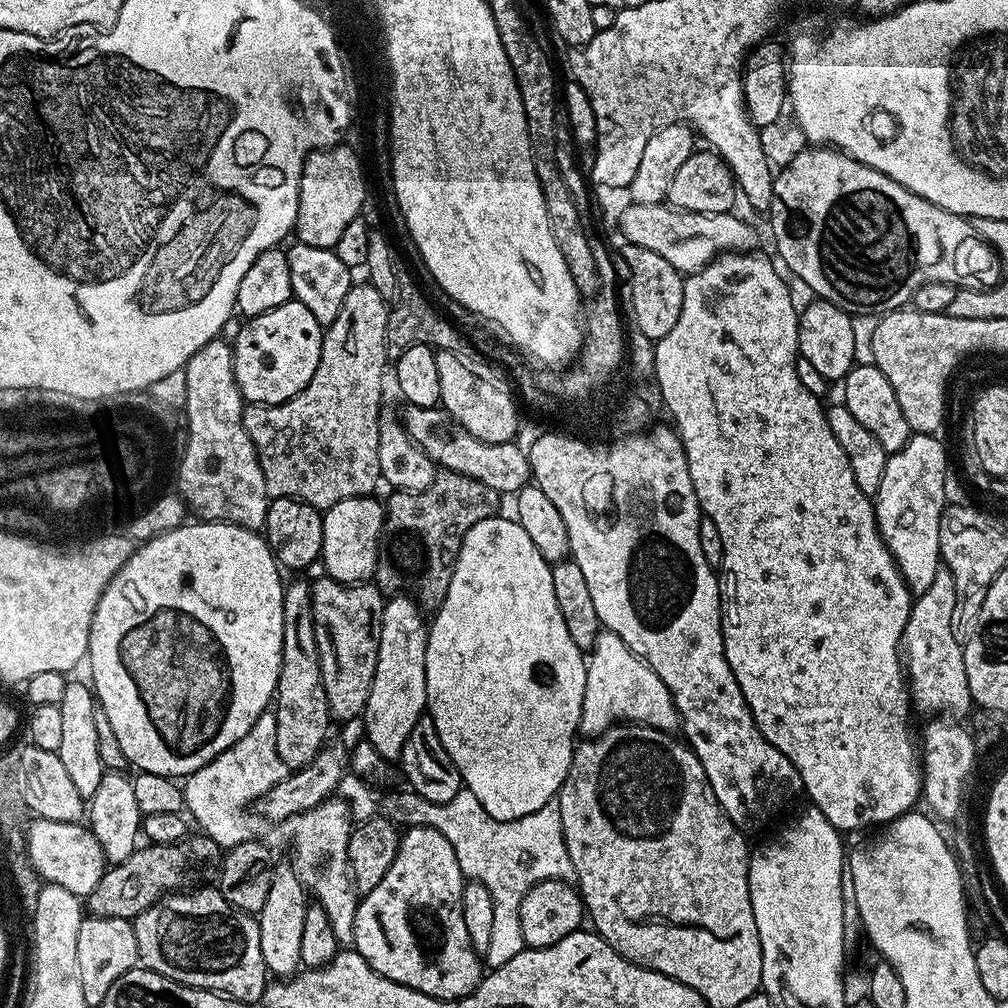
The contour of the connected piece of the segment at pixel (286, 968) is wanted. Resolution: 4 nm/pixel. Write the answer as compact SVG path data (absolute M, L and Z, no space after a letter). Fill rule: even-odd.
M290 866L277 867L272 873L270 894L266 894L266 906L258 913L260 922L262 957L269 973L292 974L301 967L302 922L306 920L306 910L310 906L310 896L298 874Z

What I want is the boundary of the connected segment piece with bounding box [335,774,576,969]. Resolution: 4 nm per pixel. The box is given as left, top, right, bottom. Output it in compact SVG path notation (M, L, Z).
M346 774L342 778L342 782L338 782L335 790L335 795L343 800L348 806L349 812L352 813L353 821L359 822L362 820L369 820L375 816L382 816L392 821L393 824L399 826L401 829L407 830L410 828L433 828L438 830L438 834L442 834L442 838L446 838L446 842L450 842L450 846L454 846L454 854L458 858L458 866L462 870L462 874L468 880L477 880L482 882L482 886L486 886L486 890L490 890L492 901L494 902L494 923L492 929L492 937L490 937L490 947L482 953L482 960L489 969L497 968L498 966L506 966L506 962L510 962L510 958L514 958L514 954L518 954L522 947L520 938L520 907L522 906L522 898L534 885L543 880L567 880L569 882L575 881L576 871L574 870L574 862L570 862L570 854L566 850L566 842L562 834L562 814L560 813L559 803L553 802L542 806L542 810L534 810L534 814L526 814L526 818L514 818L510 822L502 822L498 818L494 818L490 812L482 810L482 802L478 802L478 798L474 798L474 794L470 794L467 790L462 790L458 794L454 794L454 798L450 798L450 802L439 804L438 802L430 802L426 798L422 798L416 792L411 790L403 790L404 792L384 792L388 790L381 790L379 787L368 784L361 778L353 774Z

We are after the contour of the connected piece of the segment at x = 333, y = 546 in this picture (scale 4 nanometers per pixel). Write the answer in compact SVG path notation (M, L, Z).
M375 495L346 498L323 509L320 560L324 564L323 571L331 580L343 584L363 584L375 577L376 563L382 551L385 510L385 505L381 501L379 504L376 499Z

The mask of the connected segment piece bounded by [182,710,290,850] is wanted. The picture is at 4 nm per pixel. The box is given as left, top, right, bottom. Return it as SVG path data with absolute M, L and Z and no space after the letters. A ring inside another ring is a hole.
M269 710L263 712L246 730L234 746L222 750L206 766L194 770L183 781L184 807L187 815L194 821L203 835L208 836L221 849L233 848L249 839L248 816L244 807L255 805L261 796L265 796L271 788L278 786L290 774L290 770L278 758L278 746L274 746L274 730L276 729L276 713Z

